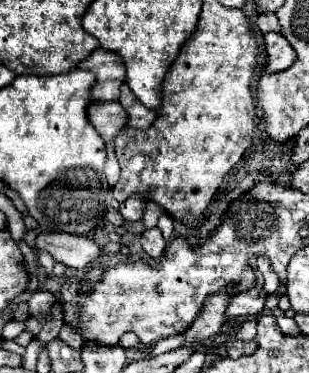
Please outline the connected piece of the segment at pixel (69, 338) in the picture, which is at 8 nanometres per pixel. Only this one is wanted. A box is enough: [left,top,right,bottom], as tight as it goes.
[58,325,82,349]

